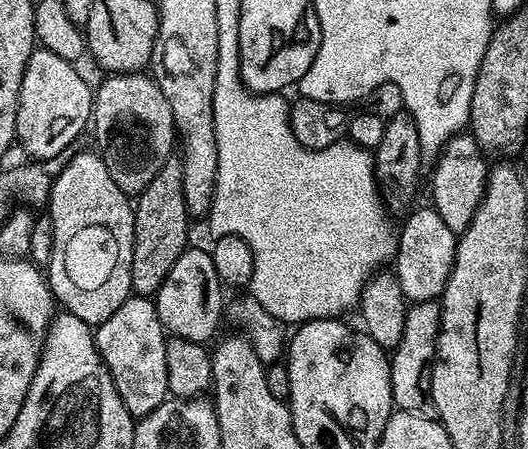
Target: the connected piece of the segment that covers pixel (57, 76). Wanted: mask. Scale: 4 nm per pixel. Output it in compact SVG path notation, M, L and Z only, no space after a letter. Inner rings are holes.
M43 47L33 49L26 63L18 95L16 141L37 162L52 163L55 157L63 158L79 139L80 132L89 128L94 89L84 82L76 68L73 62L62 59L62 55L54 55L54 51Z

